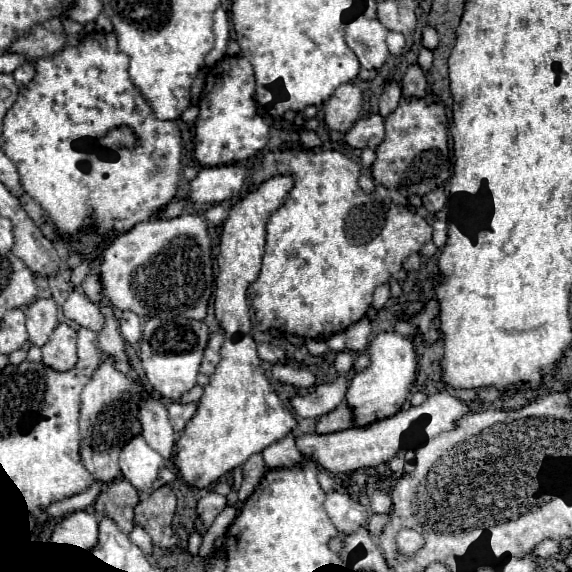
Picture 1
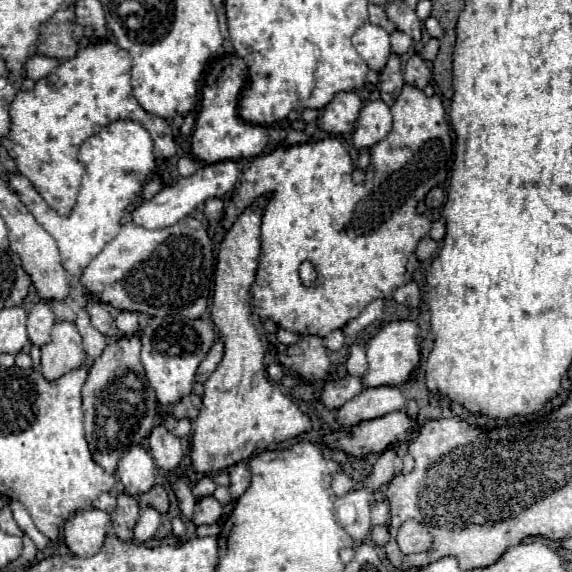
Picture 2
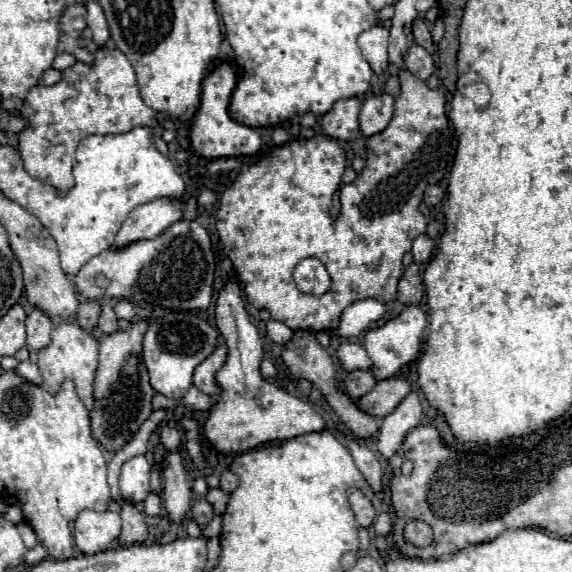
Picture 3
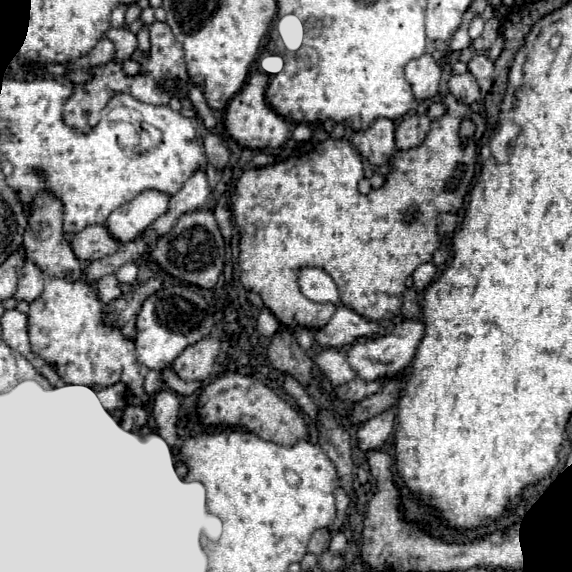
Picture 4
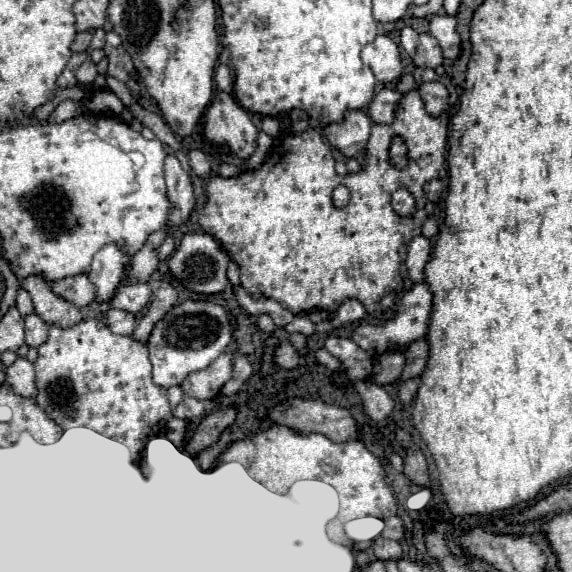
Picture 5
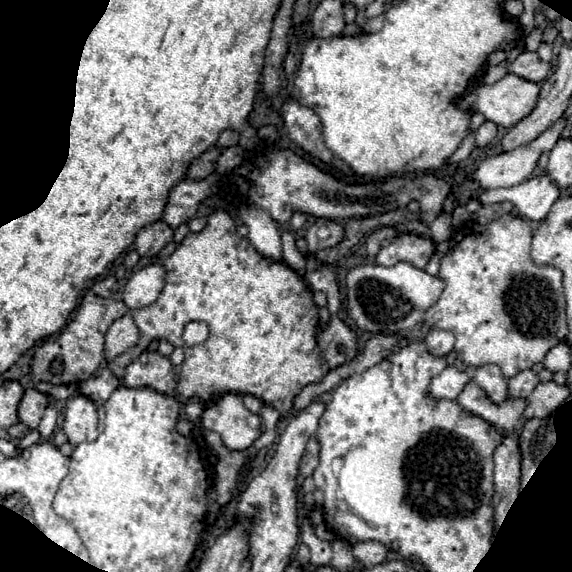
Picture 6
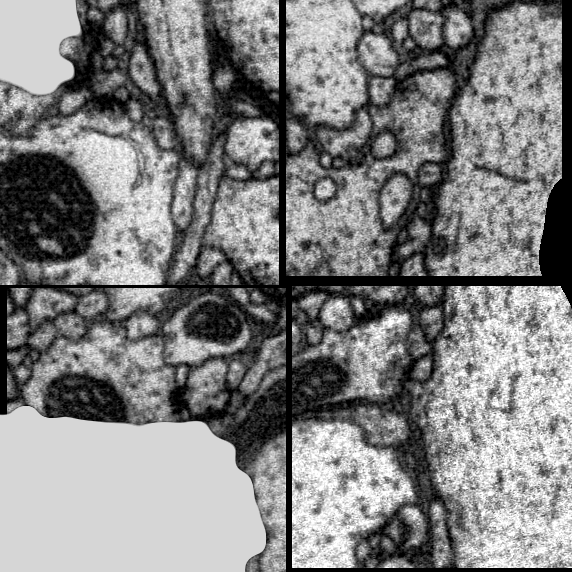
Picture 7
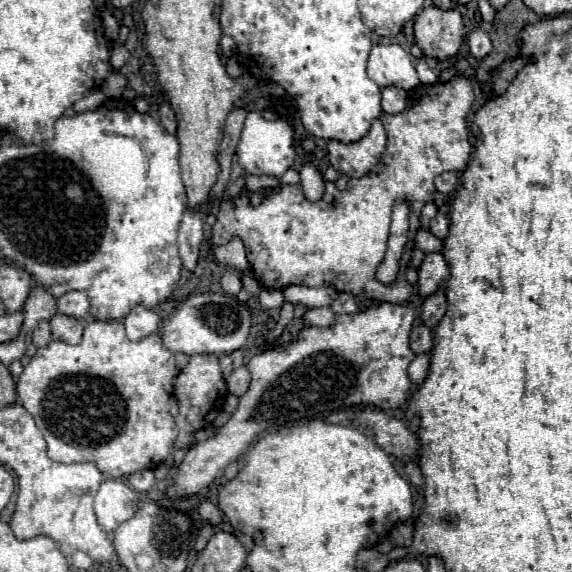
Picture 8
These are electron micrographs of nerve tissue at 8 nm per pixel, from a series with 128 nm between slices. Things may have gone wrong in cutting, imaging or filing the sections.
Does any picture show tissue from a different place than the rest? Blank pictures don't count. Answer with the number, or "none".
none

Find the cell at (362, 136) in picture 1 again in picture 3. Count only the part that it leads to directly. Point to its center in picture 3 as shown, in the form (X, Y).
(375, 114)

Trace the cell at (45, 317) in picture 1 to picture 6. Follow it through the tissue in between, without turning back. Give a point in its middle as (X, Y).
(521, 385)

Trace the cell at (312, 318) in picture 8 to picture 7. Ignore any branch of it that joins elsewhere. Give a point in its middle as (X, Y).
(336, 314)

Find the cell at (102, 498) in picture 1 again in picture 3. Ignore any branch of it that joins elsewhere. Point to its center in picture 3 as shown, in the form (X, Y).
(134, 531)

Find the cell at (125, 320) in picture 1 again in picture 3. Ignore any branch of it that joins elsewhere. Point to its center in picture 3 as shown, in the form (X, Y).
(124, 310)

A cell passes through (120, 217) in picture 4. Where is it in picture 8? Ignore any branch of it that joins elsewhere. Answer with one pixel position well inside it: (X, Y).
(77, 305)

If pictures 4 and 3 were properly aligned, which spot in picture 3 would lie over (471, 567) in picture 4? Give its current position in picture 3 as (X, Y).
(522, 526)

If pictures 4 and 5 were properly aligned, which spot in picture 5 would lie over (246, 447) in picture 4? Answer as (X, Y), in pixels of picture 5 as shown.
(278, 452)

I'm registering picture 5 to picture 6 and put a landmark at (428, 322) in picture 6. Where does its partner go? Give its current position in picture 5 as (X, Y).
(147, 333)

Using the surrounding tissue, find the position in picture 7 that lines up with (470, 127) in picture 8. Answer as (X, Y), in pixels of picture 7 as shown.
(460, 117)

